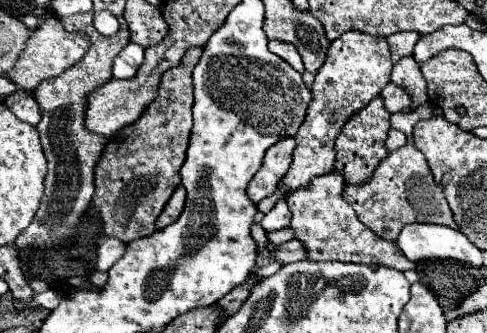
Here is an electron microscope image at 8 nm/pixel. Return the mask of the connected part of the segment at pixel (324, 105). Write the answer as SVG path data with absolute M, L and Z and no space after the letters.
M357 30L345 32L337 40L331 42L329 54L321 72L315 74L315 82L311 86L313 100L307 108L305 122L301 124L299 132L295 134L295 152L293 162L287 176L281 180L277 188L285 190L285 196L309 186L309 182L317 176L333 172L335 152L333 144L341 130L341 126L361 108L365 108L381 90L391 82L391 52L389 44L381 36L363 34Z

